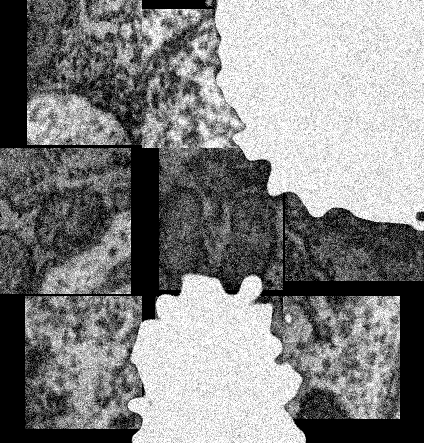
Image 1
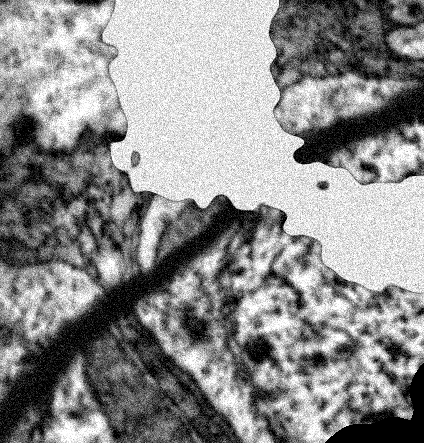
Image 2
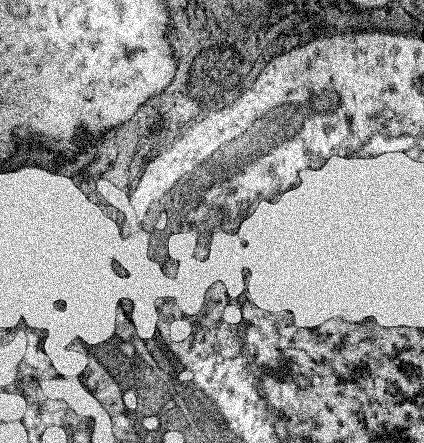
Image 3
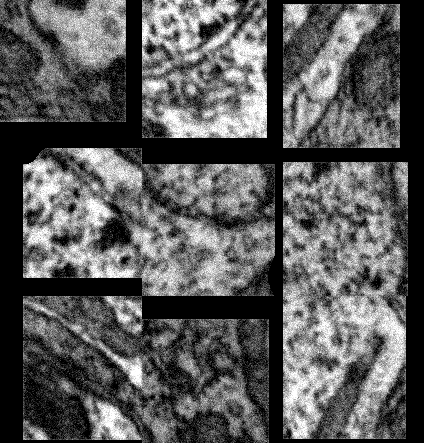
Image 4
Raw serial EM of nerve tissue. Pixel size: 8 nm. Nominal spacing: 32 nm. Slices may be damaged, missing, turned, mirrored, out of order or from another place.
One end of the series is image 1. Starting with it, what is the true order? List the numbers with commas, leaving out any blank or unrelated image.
1, 4, 2, 3

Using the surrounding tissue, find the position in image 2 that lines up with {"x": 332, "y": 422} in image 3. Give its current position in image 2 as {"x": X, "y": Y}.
{"x": 313, "y": 399}

